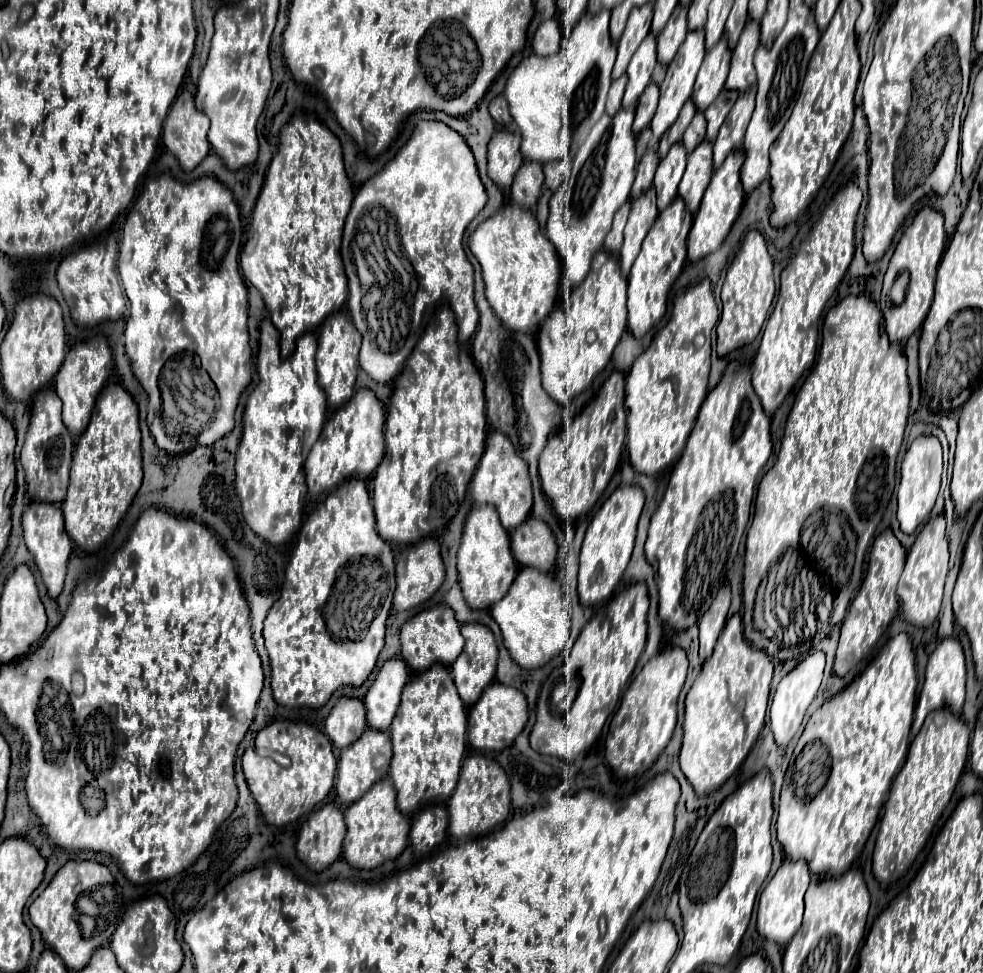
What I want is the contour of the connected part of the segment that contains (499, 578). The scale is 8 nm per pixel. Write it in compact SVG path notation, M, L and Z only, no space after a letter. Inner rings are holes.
M474 505L468 513L462 529L462 541L458 549L458 583L462 587L464 599L470 607L476 609L488 609L494 601L502 599L512 585L518 563L510 551L510 535L500 527L500 519L496 515L496 507L486 505Z

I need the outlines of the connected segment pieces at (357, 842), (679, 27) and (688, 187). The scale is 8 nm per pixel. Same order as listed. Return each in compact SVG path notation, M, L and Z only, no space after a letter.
M390 779L374 783L358 801L354 801L346 811L344 819L348 833L344 837L344 857L356 869L374 869L386 859L396 859L406 843L410 831L410 819L396 807L396 789Z
M678 5L676 11L670 15L666 27L658 35L658 61L662 65L668 65L674 59L678 47L686 39L688 33L686 13L688 13L688 5Z
M704 139L686 159L686 171L678 185L678 195L688 203L688 211L696 213L700 199L712 177L712 143Z

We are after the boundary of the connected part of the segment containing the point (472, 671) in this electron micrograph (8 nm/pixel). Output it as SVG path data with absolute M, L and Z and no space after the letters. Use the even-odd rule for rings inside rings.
M466 623L460 627L466 639L464 651L450 665L458 695L466 705L476 703L486 685L494 681L496 673L496 641L492 631L482 623Z

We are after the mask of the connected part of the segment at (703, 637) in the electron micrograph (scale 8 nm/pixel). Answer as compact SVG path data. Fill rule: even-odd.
M724 583L708 607L708 611L700 617L698 627L700 627L700 659L706 661L712 655L714 643L724 629L724 623L728 619L728 607L730 607L730 585Z

